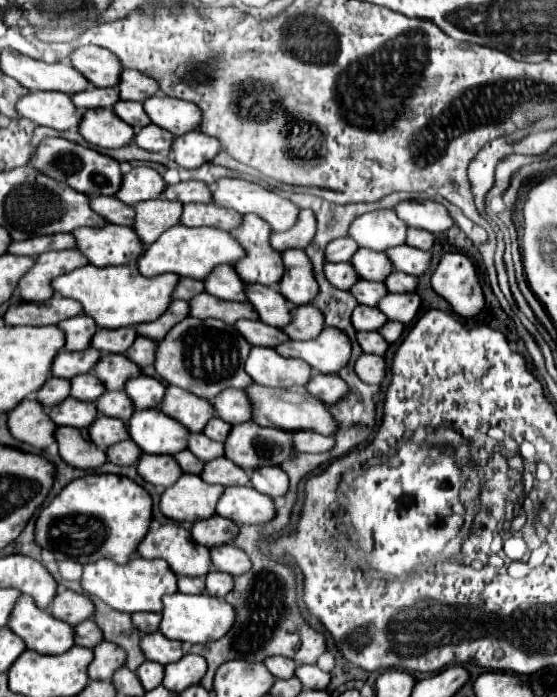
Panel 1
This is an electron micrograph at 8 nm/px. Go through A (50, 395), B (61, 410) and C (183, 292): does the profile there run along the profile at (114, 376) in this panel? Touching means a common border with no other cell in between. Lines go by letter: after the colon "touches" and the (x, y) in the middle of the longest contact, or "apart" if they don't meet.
A: apart
B: apart
C: apart

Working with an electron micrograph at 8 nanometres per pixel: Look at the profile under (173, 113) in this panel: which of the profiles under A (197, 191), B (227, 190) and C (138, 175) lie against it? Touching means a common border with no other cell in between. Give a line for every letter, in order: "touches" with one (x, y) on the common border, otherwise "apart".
A: apart
B: apart
C: apart

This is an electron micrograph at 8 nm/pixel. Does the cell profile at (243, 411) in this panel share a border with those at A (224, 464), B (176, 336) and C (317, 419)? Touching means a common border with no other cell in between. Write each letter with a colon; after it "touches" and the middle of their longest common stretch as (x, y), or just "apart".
A: apart
B: touches (228, 388)
C: touches (250, 403)

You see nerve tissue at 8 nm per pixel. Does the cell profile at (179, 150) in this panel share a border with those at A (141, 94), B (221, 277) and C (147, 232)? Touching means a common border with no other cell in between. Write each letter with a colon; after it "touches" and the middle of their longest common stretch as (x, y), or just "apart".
A: apart
B: apart
C: apart

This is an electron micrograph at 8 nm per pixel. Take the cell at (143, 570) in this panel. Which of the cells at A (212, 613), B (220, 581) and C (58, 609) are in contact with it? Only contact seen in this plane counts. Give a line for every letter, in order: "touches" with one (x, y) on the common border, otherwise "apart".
A: touches (164, 596)
B: apart
C: touches (86, 594)

